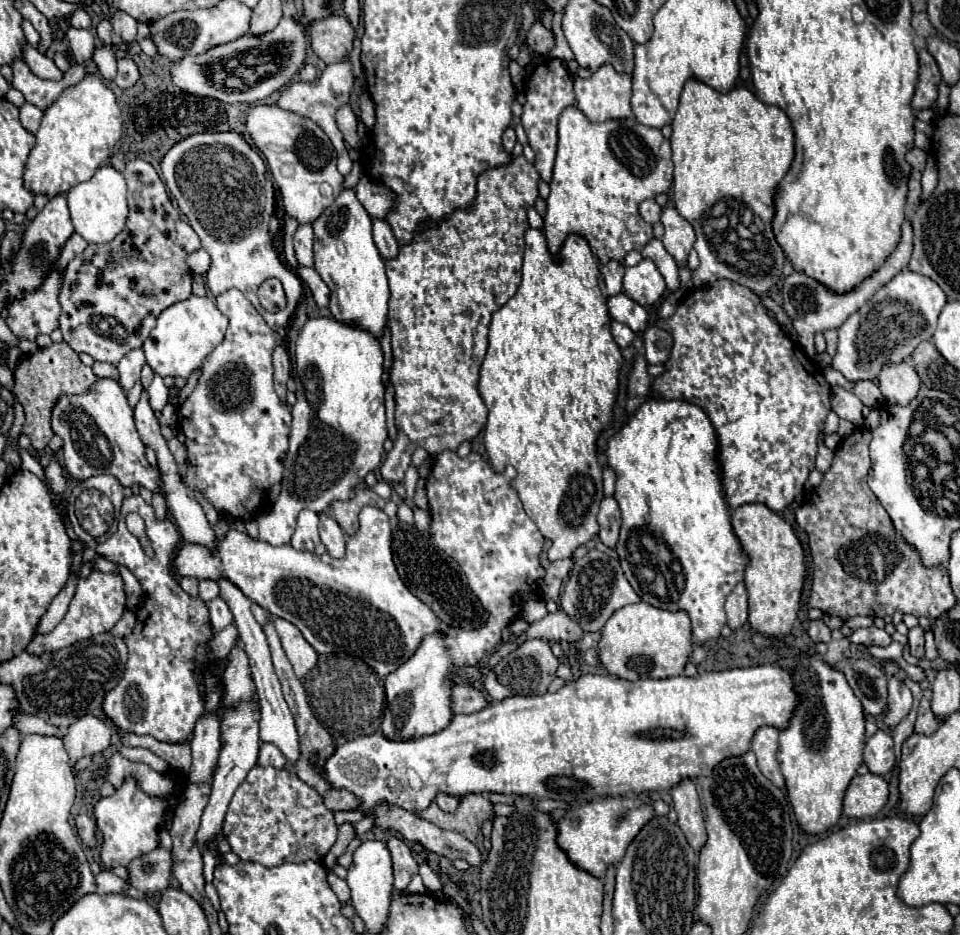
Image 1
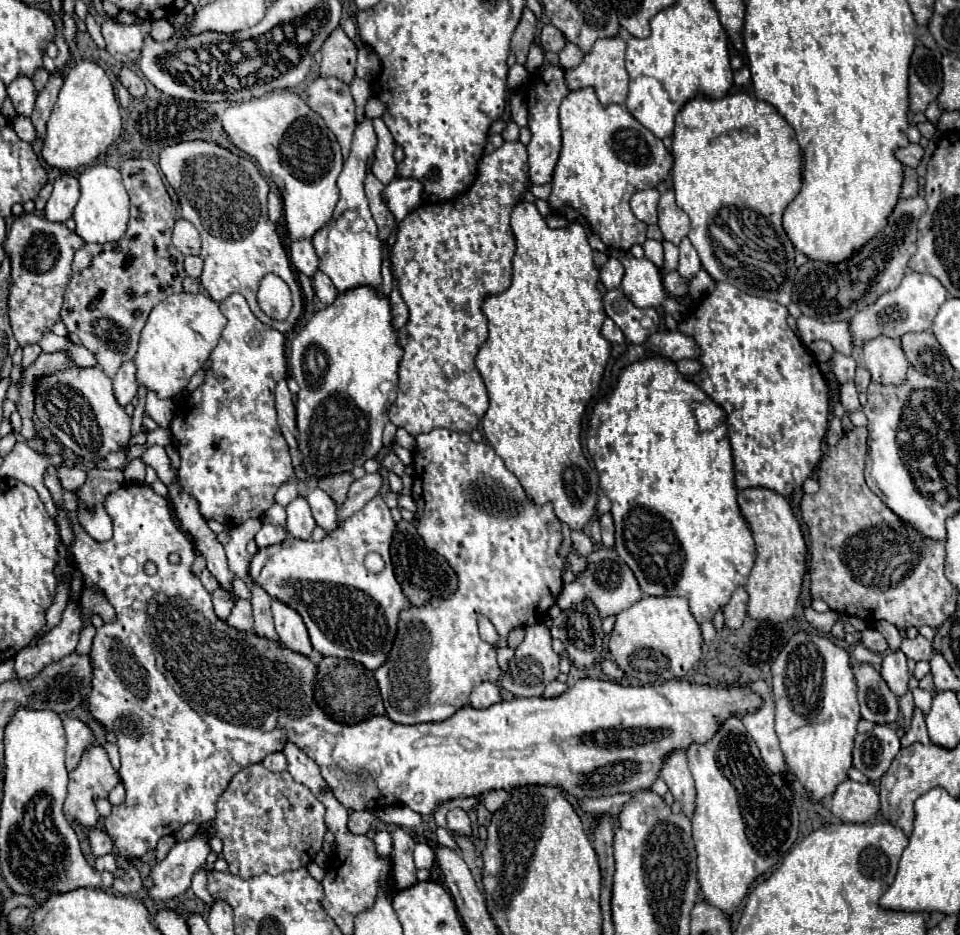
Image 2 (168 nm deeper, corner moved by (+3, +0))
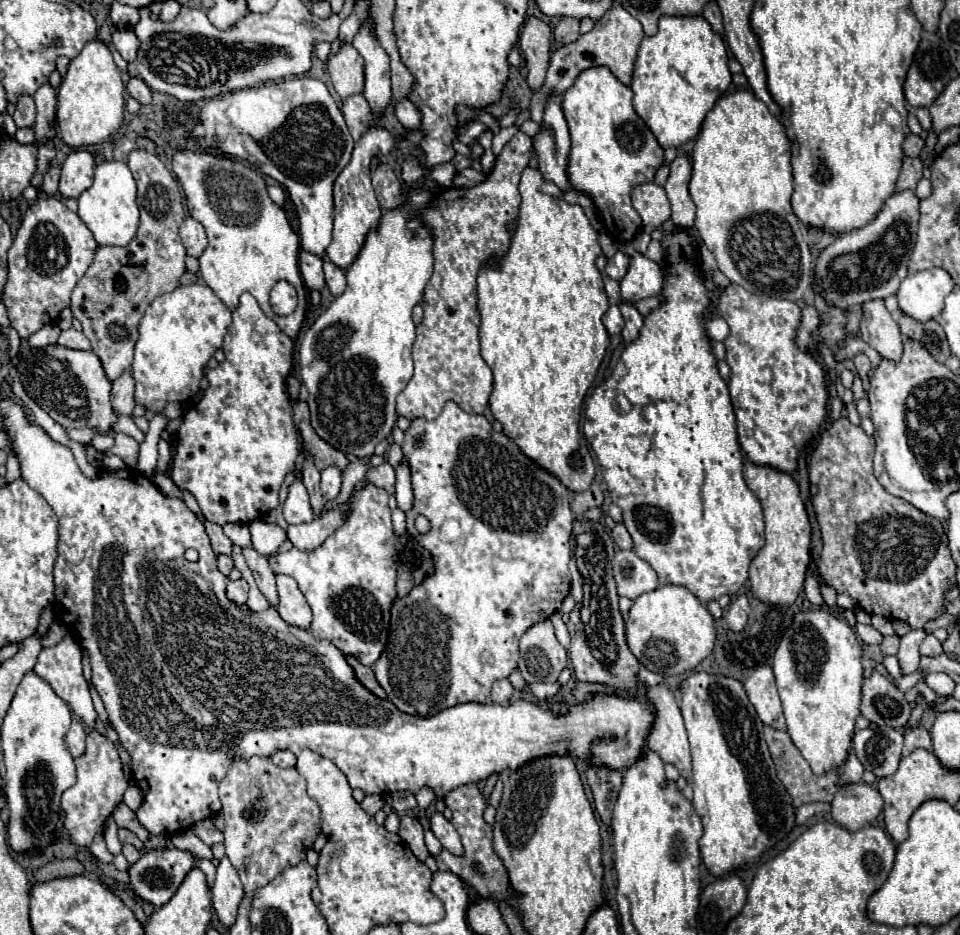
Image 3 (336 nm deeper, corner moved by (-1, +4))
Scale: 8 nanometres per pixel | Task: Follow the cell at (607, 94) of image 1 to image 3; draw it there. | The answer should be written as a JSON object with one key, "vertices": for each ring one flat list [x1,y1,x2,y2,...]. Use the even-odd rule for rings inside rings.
{"vertices":[[616,4,600,22,594,24,594,28,580,36,576,42,572,44,566,44,562,48,558,48,554,52,554,56,550,58,550,68,548,68,548,74,546,74,546,82,544,86,532,96,532,102,530,102,530,120,532,122,542,122,542,112,544,112,544,106,546,106,546,100,550,94,558,94,562,96,572,84,574,80,578,78,578,74,582,70,588,70,592,66,606,66,622,84,630,84,632,80,632,72,634,72,634,62,636,62,636,52,640,48,640,42,644,38,644,32,642,32,642,24,632,18,620,4]]}

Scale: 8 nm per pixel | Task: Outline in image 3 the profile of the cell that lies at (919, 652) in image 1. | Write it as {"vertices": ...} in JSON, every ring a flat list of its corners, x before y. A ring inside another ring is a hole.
{"vertices":[[928,634,920,644,920,654,922,656,938,656,938,654,942,654,942,644,932,634]]}

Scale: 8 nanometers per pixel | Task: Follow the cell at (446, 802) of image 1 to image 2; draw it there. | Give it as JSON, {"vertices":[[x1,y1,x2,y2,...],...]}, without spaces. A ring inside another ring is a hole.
{"vertices":[[454,808,448,812,448,830,462,836,472,836,472,822,466,810]]}

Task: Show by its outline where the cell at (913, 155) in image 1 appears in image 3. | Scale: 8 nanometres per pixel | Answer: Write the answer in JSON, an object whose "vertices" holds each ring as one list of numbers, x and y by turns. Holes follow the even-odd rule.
{"vertices":[[910,134,910,136,904,140,904,154,906,154,906,156,918,158,918,156,922,154,922,150,924,150,924,140,922,140,920,136]]}

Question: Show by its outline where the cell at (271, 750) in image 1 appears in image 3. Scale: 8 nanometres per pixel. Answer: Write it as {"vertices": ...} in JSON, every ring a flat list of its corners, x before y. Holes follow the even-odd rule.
{"vertices":[[278,750,270,760,280,768,292,768,296,764,296,756,290,750]]}

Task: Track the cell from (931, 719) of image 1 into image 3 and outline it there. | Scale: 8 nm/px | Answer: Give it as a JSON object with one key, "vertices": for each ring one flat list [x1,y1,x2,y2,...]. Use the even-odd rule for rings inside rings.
{"vertices":[[916,726,916,728,908,728,904,732,904,750,902,754,908,756,912,750,916,748,926,748,930,750,932,748,932,738,930,738,930,732,924,728,924,726]]}

